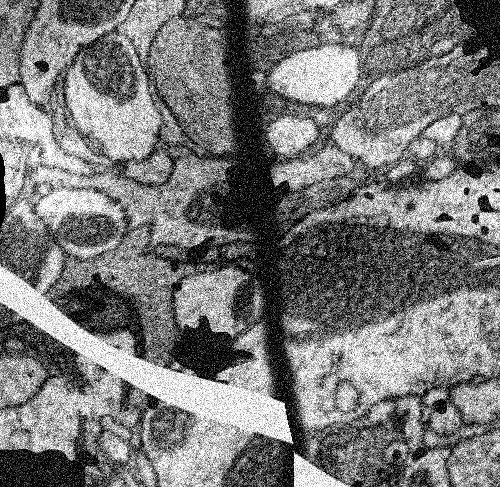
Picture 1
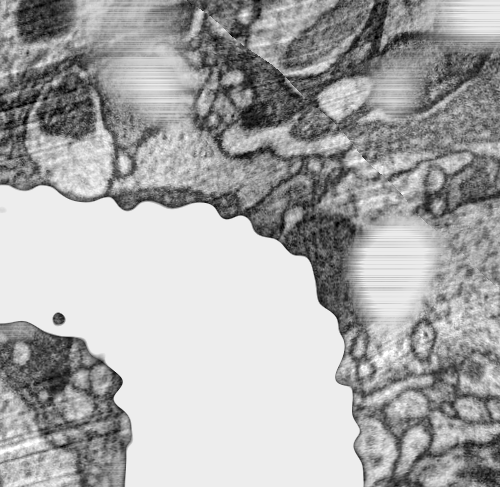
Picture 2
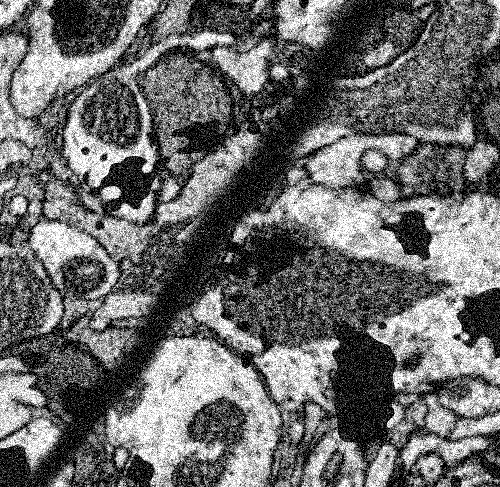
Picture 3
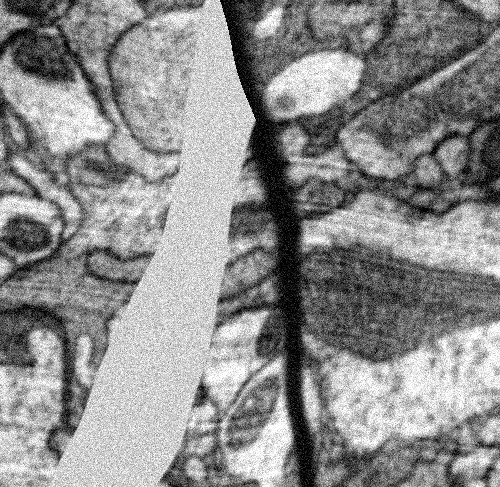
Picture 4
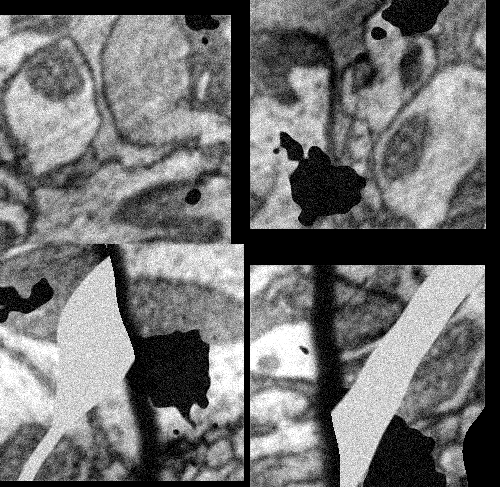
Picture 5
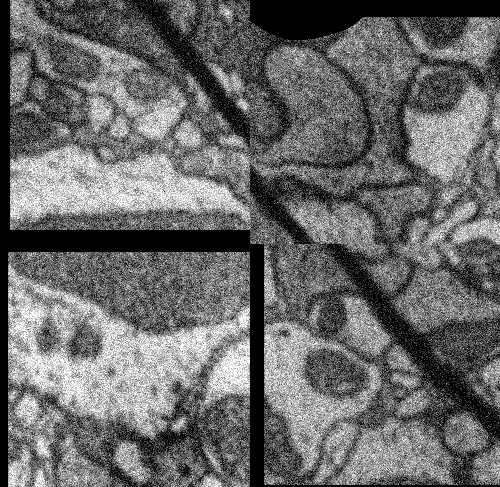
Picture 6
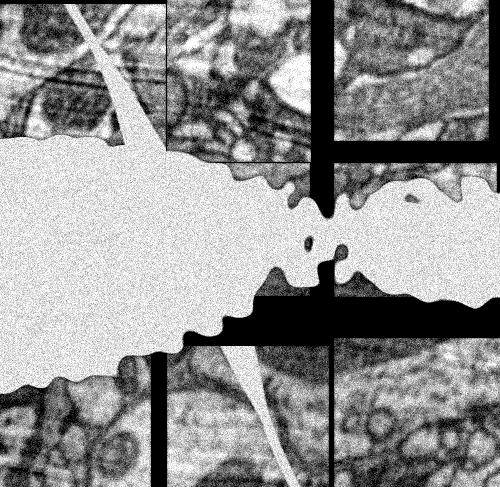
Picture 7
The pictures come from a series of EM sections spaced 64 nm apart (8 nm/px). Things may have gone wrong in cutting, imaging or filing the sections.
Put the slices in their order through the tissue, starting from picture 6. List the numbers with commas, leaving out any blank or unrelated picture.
6, 4, 5, 1, 7, 3, 2

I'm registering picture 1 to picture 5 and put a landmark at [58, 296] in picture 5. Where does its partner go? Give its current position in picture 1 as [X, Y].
[338, 282]

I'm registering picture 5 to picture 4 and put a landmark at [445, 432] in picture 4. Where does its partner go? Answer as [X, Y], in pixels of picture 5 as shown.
[174, 452]

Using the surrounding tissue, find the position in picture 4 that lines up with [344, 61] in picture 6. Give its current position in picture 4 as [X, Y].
[124, 19]

